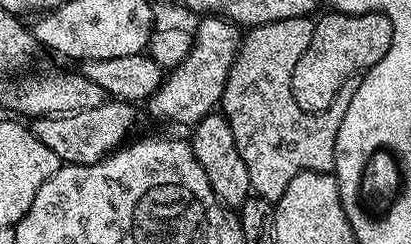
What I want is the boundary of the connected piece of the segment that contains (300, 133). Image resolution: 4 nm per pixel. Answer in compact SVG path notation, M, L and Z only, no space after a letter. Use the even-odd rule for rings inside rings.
M291 17L291 21L271 21L271 25L259 25L246 30L237 52L237 60L233 63L225 91L221 95L220 110L231 125L231 133L235 136L235 149L239 149L243 165L247 165L247 177L251 177L252 194L259 198L276 201L283 197L287 185L291 185L291 181L295 181L299 173L332 172L335 165L335 141L339 125L343 125L347 105L351 105L351 97L355 97L358 80L346 81L339 89L335 101L331 101L331 105L325 111L304 111L299 109L299 105L295 105L295 97L291 93L291 73L295 73L295 65L299 62L299 57L303 57L303 49L311 45L313 25L312 18Z

